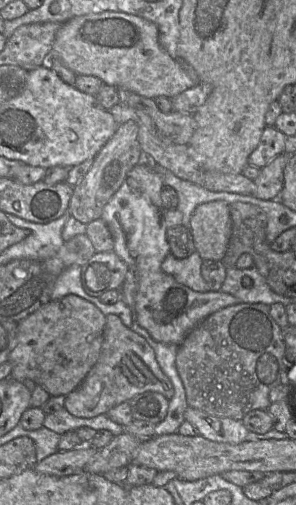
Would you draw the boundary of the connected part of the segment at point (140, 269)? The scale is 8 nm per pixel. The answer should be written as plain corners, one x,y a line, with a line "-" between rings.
146,161
133,167
118,191
102,211
114,240
114,252
133,271
137,279
138,323
158,342
180,345
187,334
212,313
236,305
239,299
221,291
197,292
165,273
161,264
170,253
162,200
162,176

